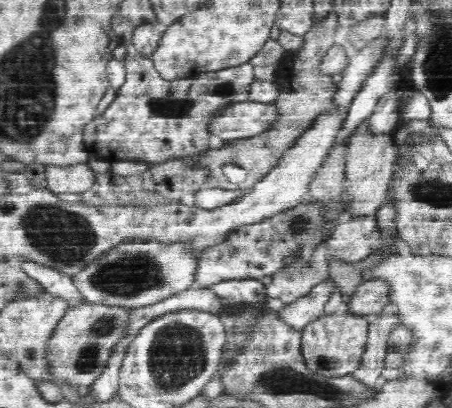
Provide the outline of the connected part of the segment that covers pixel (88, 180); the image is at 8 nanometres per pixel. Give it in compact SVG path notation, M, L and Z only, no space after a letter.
M87 163L48 165L45 171L45 185L57 194L81 194L89 190L96 181L96 172L93 172Z

